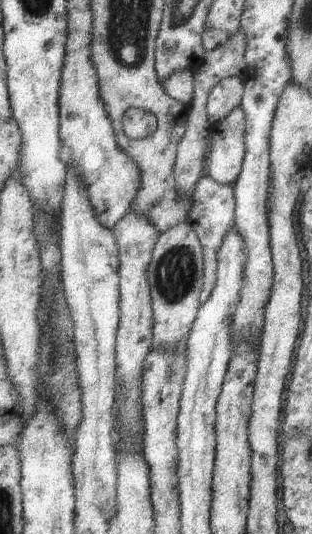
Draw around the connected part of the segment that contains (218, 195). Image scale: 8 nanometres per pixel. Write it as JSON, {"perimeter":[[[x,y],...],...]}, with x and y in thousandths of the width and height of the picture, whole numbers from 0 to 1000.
{"perimeter":[[[670,328],[651,330],[615,361],[615,393],[599,418],[628,427],[641,453],[654,463],[654,541],[641,549],[641,566],[663,567],[689,541],[699,521],[699,478],[718,461],[721,442],[756,421],[756,358],[750,348],[702,343]]]}

